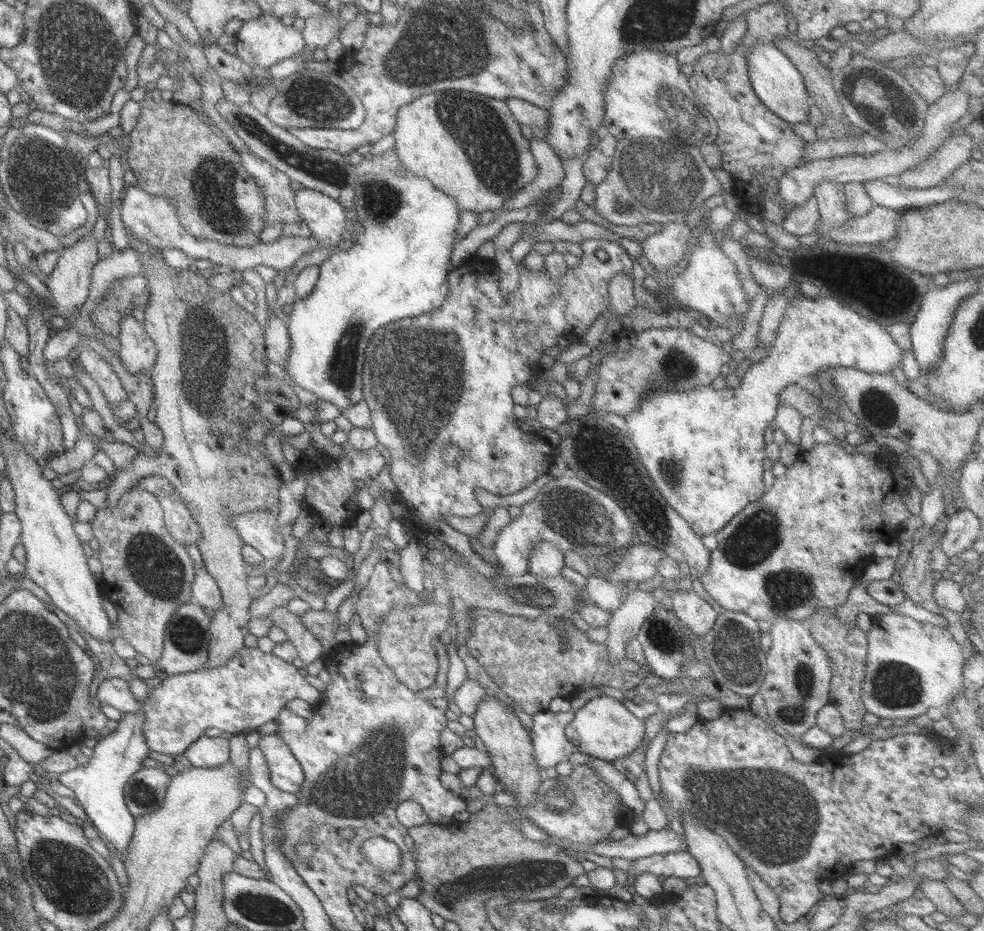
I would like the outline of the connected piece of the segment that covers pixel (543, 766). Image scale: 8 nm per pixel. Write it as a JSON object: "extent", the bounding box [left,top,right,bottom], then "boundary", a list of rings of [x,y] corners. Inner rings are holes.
{"extent":[528,711,577,775],"boundary":[[[544,711],[532,716],[533,726],[528,729],[528,734],[531,740],[533,763],[544,775],[551,774],[555,765],[567,761],[568,757],[577,751],[577,748],[564,736],[565,726],[569,725],[573,716],[571,711],[559,713]]]}

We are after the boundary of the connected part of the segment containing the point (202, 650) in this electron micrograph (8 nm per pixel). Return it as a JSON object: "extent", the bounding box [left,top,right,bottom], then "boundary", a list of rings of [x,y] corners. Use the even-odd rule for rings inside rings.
{"extent":[153,602,209,679],"boundary":[[[193,602],[181,604],[173,612],[164,630],[161,656],[153,665],[155,677],[163,679],[177,674],[189,673],[203,667],[207,660],[209,617]]]}

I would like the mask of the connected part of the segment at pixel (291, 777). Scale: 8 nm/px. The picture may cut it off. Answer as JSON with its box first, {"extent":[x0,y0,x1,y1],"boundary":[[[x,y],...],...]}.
{"extent":[256,734,304,794],"boundary":[[[270,734],[260,736],[256,748],[261,752],[271,784],[281,791],[296,794],[304,778],[287,746],[276,734]]]}

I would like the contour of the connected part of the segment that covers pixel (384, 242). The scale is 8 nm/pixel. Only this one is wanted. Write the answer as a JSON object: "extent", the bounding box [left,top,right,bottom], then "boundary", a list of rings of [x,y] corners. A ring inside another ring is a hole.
{"extent":[281,171,460,411],"boundary":[[[381,171],[378,174],[359,174],[359,180],[353,185],[352,208],[355,211],[355,217],[358,224],[362,227],[362,232],[356,235],[355,243],[351,244],[347,250],[337,250],[321,262],[318,269],[318,278],[316,279],[313,290],[301,298],[301,300],[294,300],[292,303],[292,310],[289,313],[286,327],[290,341],[290,350],[285,361],[285,366],[281,366],[287,373],[288,384],[300,386],[303,390],[311,392],[316,400],[329,402],[338,408],[340,411],[345,410],[347,406],[353,406],[353,403],[359,402],[363,398],[361,371],[364,361],[364,351],[366,344],[370,337],[376,332],[378,328],[389,324],[390,322],[400,319],[407,319],[425,314],[434,308],[437,308],[443,302],[445,296],[448,294],[448,273],[447,266],[450,260],[451,250],[454,246],[455,228],[459,224],[460,212],[457,211],[457,206],[454,200],[447,194],[433,187],[433,183],[426,181],[417,175],[409,175],[406,171],[399,173],[399,171]]]}

